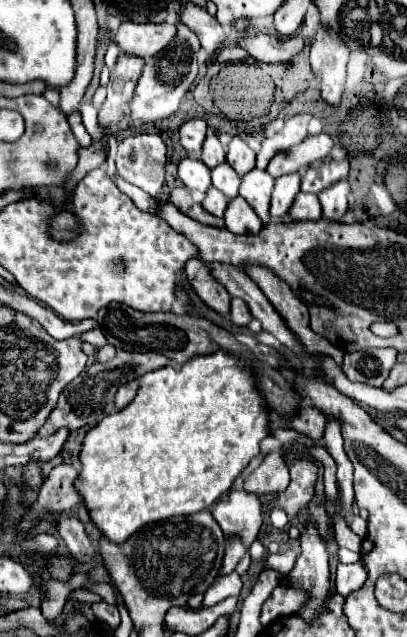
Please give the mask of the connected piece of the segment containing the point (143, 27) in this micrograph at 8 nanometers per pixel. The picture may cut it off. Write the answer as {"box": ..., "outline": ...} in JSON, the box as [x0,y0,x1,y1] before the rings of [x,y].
{"box":[112,21,176,57],"outline":[[[126,21],[112,35],[112,41],[120,47],[122,53],[134,53],[134,57],[152,57],[162,51],[172,37],[176,35],[176,27],[170,23],[132,23]]]}

